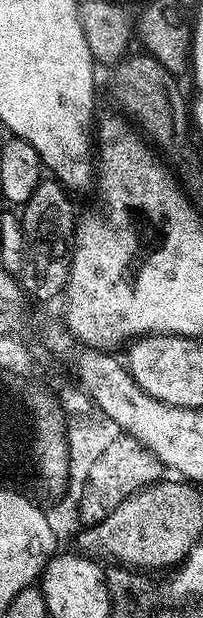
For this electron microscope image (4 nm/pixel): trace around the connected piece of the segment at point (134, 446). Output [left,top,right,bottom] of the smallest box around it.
[78,435,166,526]

